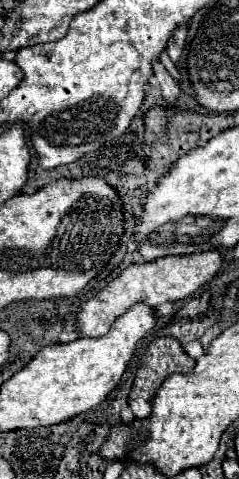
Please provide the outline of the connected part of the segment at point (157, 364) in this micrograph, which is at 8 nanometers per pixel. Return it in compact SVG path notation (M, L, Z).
M163 336L149 344L143 364L135 374L135 382L129 394L129 406L135 418L147 418L151 414L151 398L169 374L191 372L195 360L183 350L177 338Z

